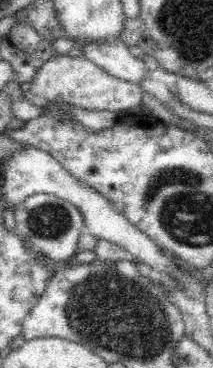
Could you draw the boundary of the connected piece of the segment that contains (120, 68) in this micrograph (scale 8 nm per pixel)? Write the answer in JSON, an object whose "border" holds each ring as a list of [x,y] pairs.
{"border":[[[86,42],[80,48],[83,57],[98,65],[103,71],[121,81],[136,83],[142,87],[143,79],[150,77],[151,71],[146,67],[144,61],[133,57],[124,42],[102,42],[95,45],[94,42]]]}

